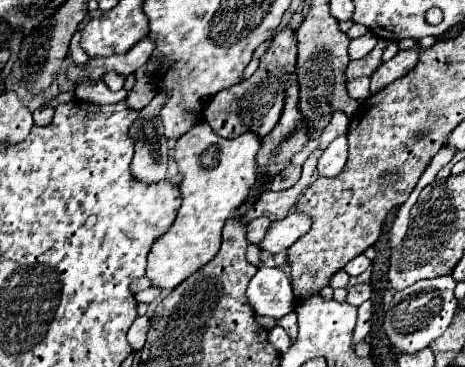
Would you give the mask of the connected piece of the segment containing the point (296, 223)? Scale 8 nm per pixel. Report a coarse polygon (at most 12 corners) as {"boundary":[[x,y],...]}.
{"boundary":[[290,212],[270,224],[260,248],[288,250],[310,228],[308,214]]}

